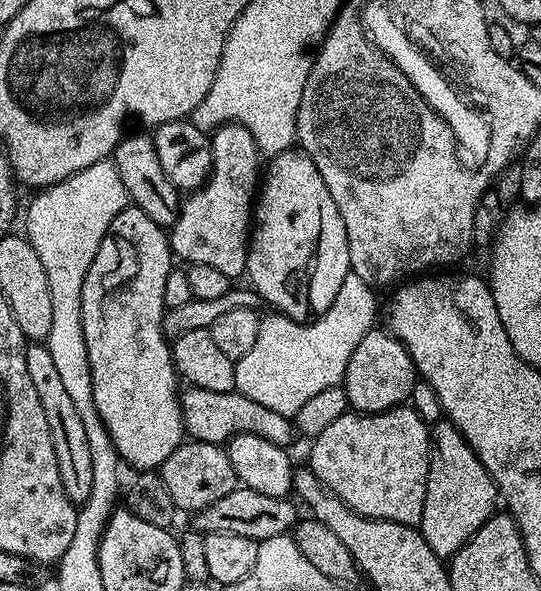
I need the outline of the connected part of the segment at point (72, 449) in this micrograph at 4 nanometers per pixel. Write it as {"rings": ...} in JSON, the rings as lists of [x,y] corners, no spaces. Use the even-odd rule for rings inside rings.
{"rings":[[[30,342],[26,348],[28,377],[36,387],[36,396],[40,396],[40,408],[44,408],[44,420],[48,420],[48,432],[52,432],[52,448],[56,451],[56,464],[60,464],[60,480],[68,500],[81,504],[88,500],[92,492],[92,452],[88,452],[88,435],[84,432],[84,420],[76,412],[68,391],[52,361],[52,352],[41,342]]]}

